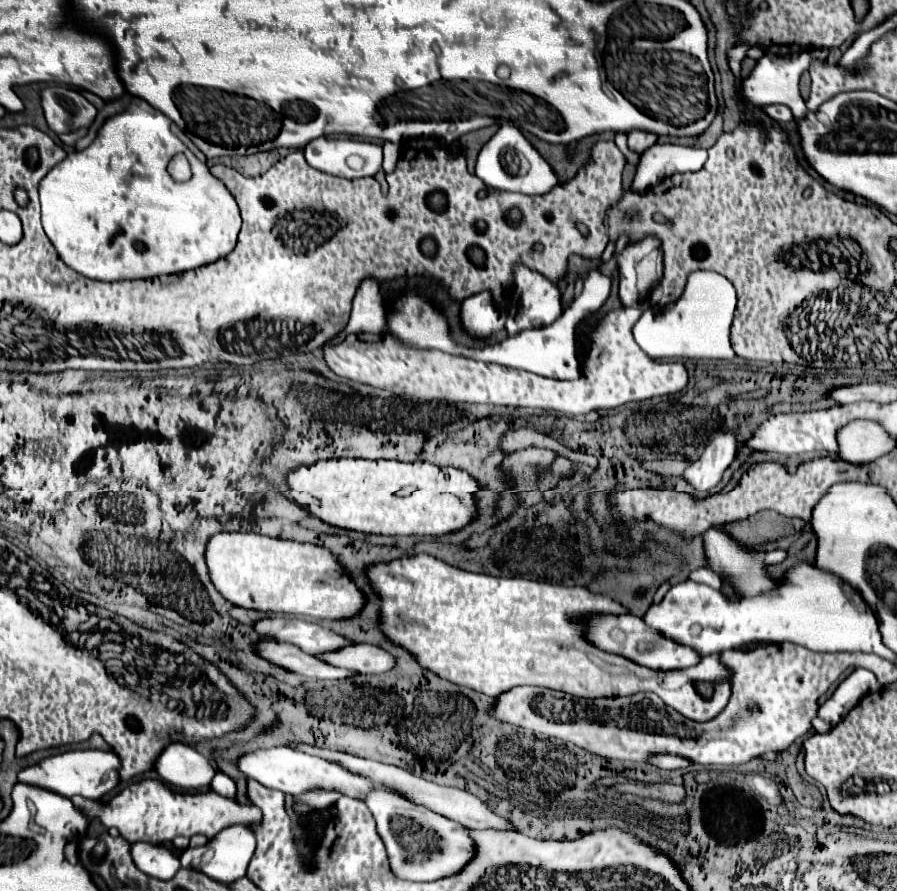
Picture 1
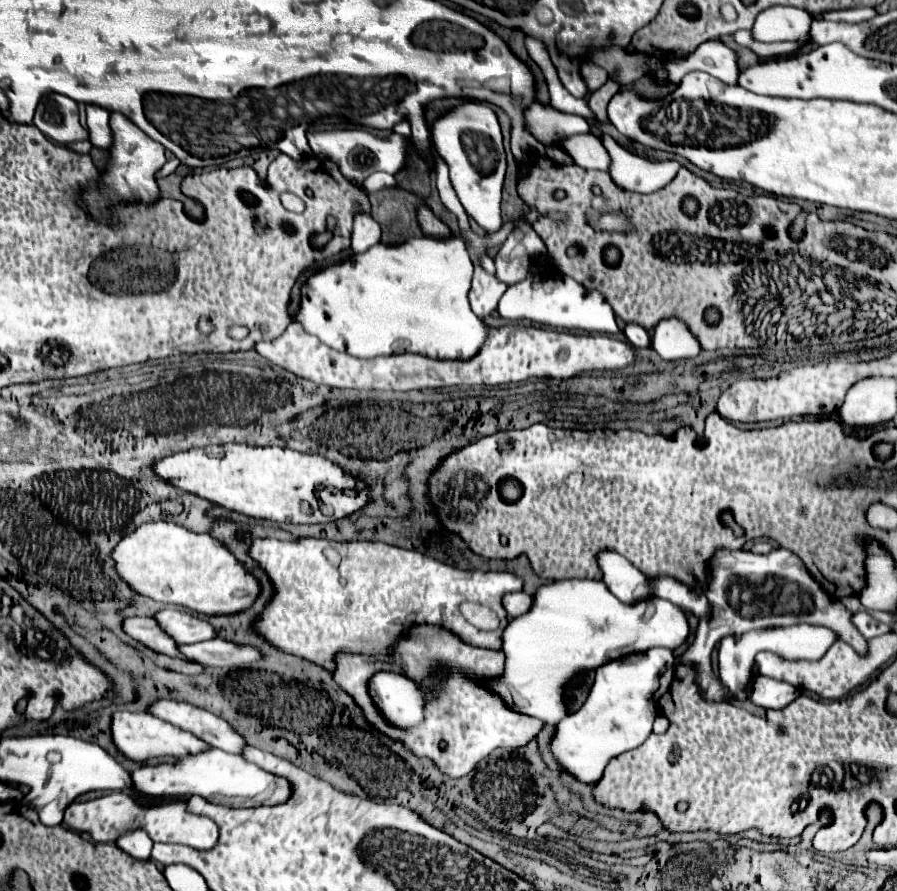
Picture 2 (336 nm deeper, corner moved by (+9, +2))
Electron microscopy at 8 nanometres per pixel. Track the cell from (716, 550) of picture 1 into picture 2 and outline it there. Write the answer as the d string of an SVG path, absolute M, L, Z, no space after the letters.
M719 548L713 558L707 564L707 584L703 584L703 592L709 600L709 616L699 620L699 626L695 630L695 640L691 642L691 646L681 654L681 664L687 664L695 670L697 674L697 684L701 688L701 692L705 694L707 702L723 702L727 698L727 692L721 684L721 680L715 676L713 668L709 666L709 658L711 658L711 650L717 646L717 642L727 636L727 634L745 634L749 630L755 628L773 628L773 626L793 626L793 624L815 624L815 626L827 626L831 630L835 630L839 634L841 640L845 640L853 650L857 650L860 655L865 655L868 650L867 641L863 636L859 636L859 632L855 632L855 626L851 624L851 612L831 594L827 594L819 582L815 582L815 578L809 574L809 570L805 568L803 560L785 548L775 548L769 554L755 554L751 550L727 550L727 548Z

